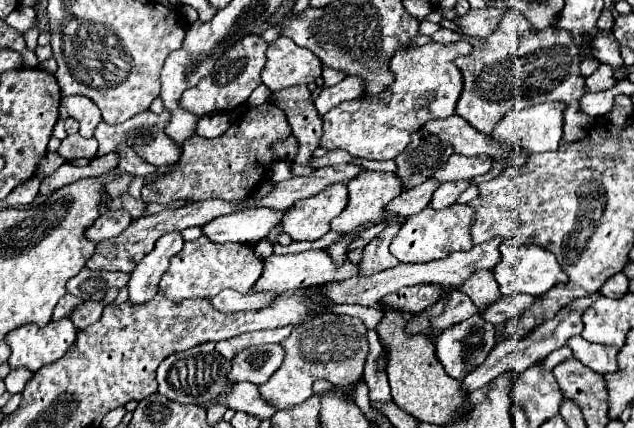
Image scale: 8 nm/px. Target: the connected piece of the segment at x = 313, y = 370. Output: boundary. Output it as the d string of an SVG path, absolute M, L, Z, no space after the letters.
M323 313L299 327L293 327L291 335L281 341L285 349L285 361L271 379L259 387L261 397L277 409L289 409L305 403L313 395L313 381L327 379L333 385L347 385L361 379L363 367L369 355L367 327L361 319L349 315Z

